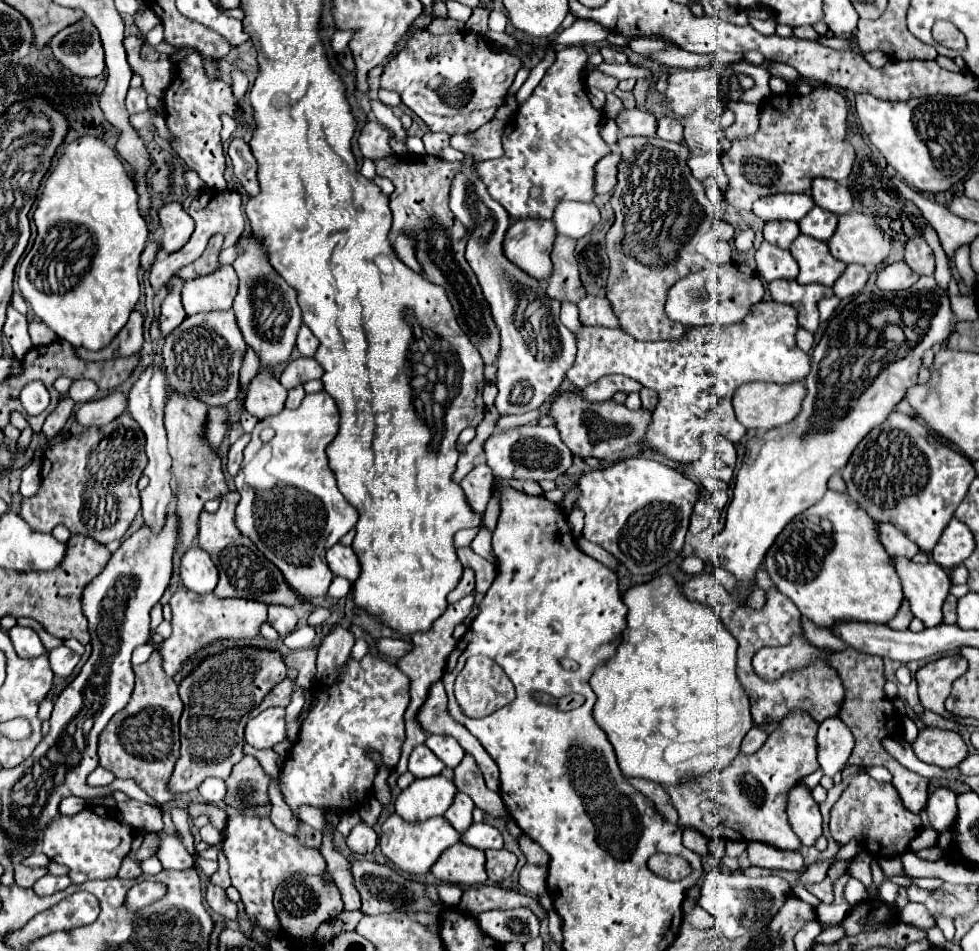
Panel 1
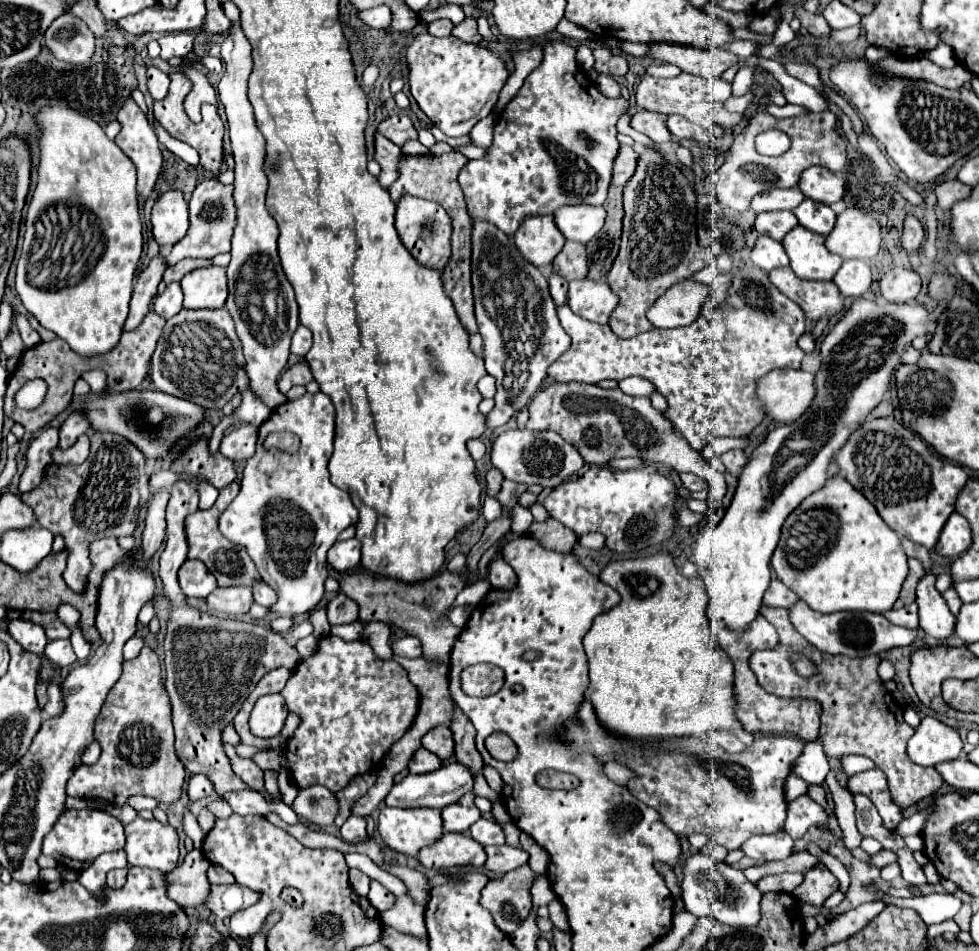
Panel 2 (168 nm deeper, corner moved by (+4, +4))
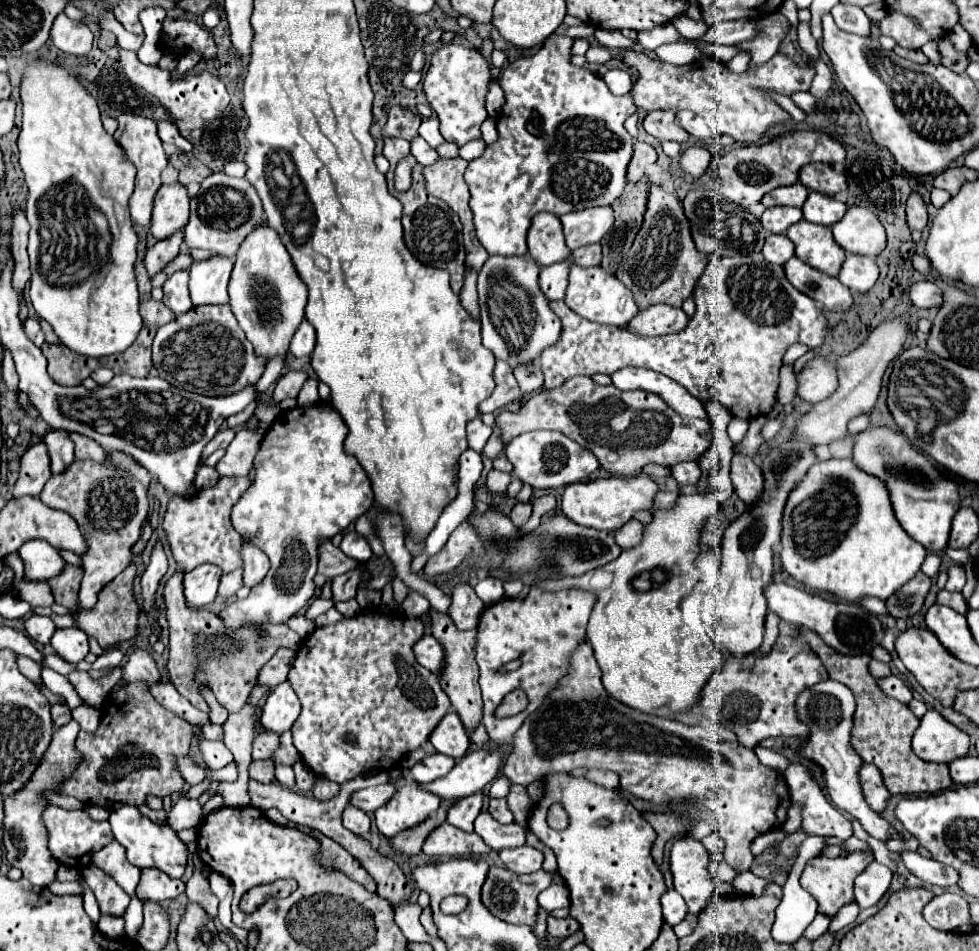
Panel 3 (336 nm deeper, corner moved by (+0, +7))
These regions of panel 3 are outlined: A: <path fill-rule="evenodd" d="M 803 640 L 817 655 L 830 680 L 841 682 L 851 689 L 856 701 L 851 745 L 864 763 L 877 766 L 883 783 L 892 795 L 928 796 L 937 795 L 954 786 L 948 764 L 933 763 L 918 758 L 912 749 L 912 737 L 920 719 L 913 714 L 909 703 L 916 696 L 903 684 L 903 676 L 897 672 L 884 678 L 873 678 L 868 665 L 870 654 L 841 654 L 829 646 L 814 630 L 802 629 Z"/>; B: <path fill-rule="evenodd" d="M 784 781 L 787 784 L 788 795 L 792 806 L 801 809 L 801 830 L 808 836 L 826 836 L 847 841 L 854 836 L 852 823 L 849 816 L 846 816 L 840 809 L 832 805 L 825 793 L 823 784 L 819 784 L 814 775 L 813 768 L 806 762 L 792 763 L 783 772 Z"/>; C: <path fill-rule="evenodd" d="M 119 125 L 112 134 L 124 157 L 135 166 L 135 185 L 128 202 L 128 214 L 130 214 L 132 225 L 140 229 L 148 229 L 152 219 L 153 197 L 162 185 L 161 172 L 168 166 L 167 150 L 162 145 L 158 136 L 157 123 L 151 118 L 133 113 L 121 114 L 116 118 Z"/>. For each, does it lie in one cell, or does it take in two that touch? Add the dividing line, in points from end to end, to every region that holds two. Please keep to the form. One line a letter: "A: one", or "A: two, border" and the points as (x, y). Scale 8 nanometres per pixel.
A: two, border (876, 680), (876, 684), (886, 694), (899, 699), (907, 705)
B: one
C: one

